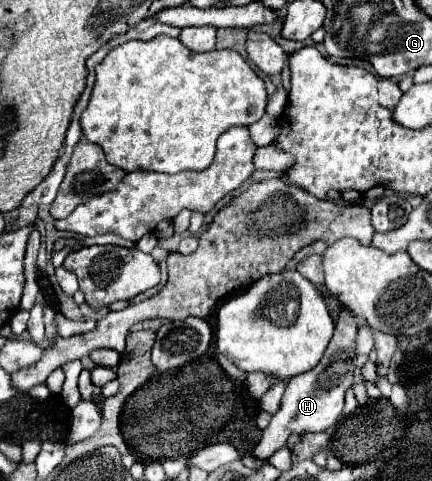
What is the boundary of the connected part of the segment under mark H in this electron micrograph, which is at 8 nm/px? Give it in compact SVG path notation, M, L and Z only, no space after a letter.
M343 309L337 315L335 333L333 333L319 365L313 371L297 375L287 383L285 395L281 399L281 409L273 415L269 427L263 431L263 439L253 449L255 457L269 459L277 449L281 449L287 443L287 437L291 433L327 431L329 427L333 427L339 421L343 403L345 403L345 393L347 393L347 389L351 389L353 377L355 377L355 365L353 365L353 359L357 357L355 339L357 339L355 315Z

